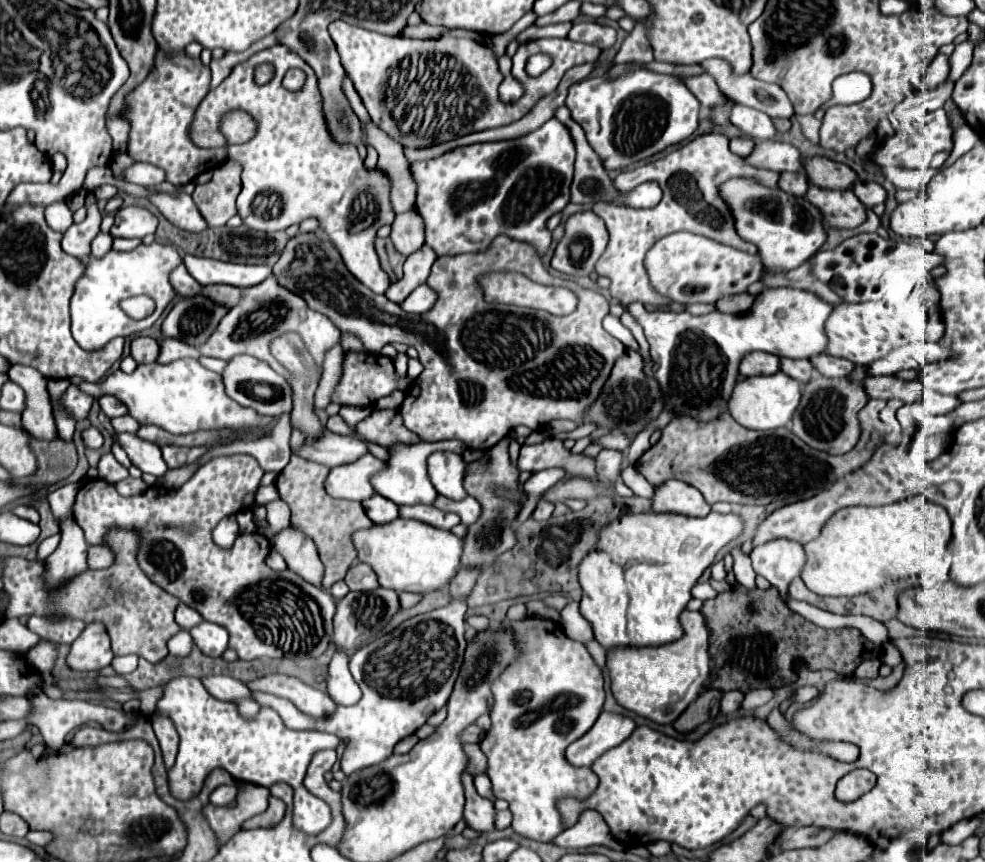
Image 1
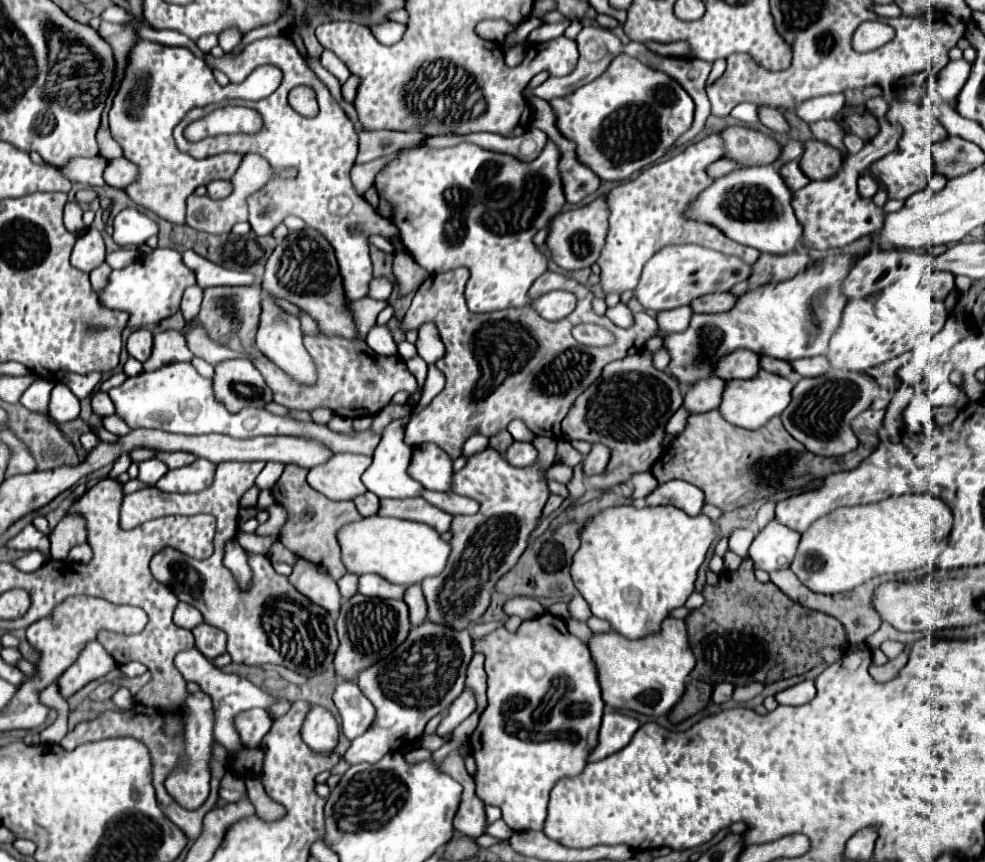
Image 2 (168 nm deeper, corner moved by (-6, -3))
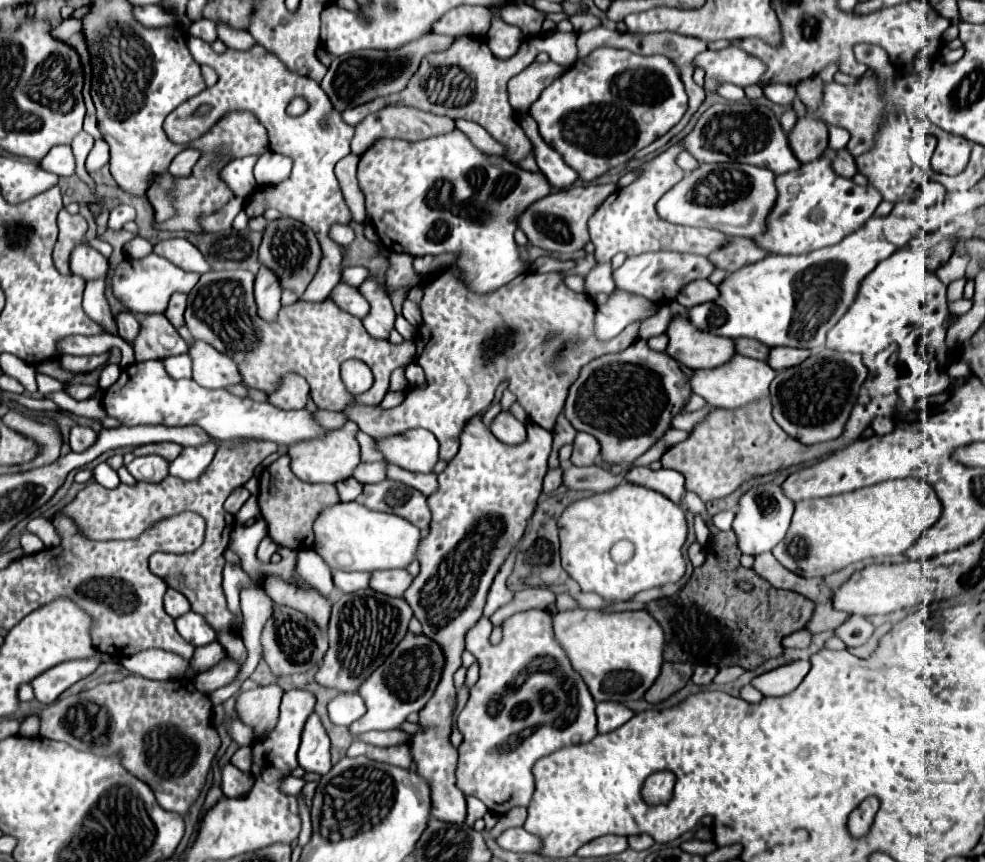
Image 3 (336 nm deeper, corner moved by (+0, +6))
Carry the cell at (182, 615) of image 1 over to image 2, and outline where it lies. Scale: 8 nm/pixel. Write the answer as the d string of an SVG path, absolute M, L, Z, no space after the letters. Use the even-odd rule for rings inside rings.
M180 602L180 604L176 606L176 612L174 612L174 624L176 624L176 626L192 630L194 626L198 626L198 624L202 624L202 622L204 622L204 618L202 618L202 614L200 614L194 606L184 604L184 602Z

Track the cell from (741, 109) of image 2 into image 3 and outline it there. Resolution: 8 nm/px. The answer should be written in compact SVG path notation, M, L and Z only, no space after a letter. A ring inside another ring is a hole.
M718 83L716 93L718 93L720 97L724 97L726 101L732 101L732 103L744 101L744 97L746 97L746 95L744 95L744 89L738 87L738 85L732 85L732 83Z

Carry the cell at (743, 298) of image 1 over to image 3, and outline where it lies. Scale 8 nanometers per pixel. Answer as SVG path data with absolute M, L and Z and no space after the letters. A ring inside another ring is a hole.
M702 279L702 281L692 281L690 285L684 285L680 289L678 297L674 297L674 301L686 309L692 309L694 305L714 301L716 297L718 297L718 287L712 285L710 281Z

